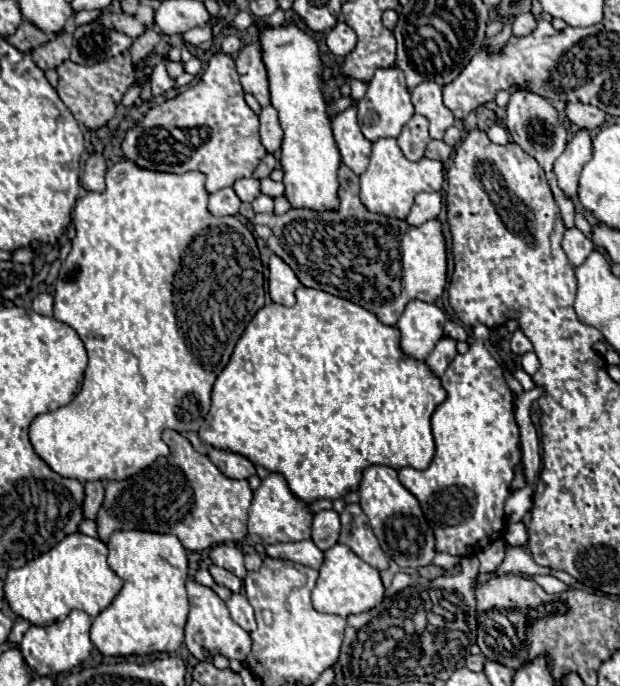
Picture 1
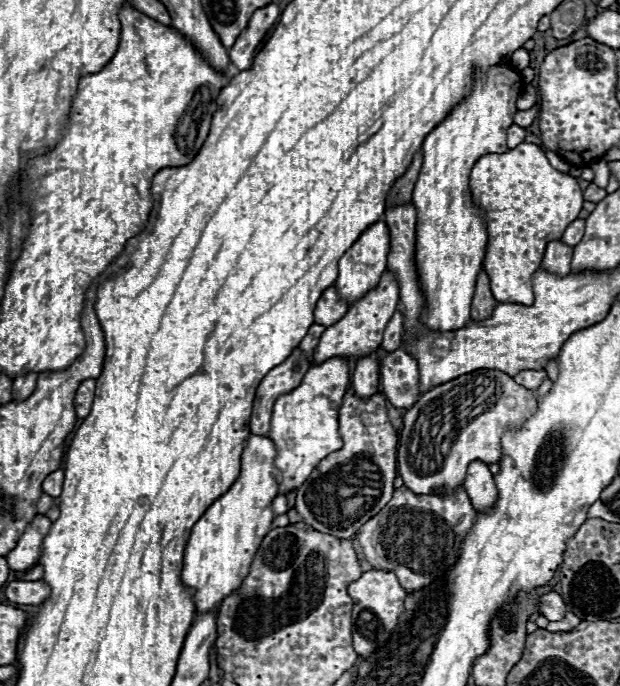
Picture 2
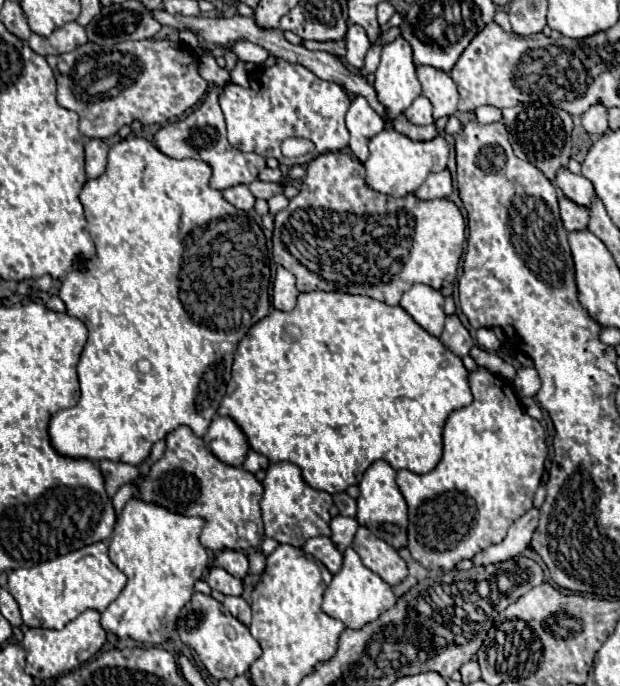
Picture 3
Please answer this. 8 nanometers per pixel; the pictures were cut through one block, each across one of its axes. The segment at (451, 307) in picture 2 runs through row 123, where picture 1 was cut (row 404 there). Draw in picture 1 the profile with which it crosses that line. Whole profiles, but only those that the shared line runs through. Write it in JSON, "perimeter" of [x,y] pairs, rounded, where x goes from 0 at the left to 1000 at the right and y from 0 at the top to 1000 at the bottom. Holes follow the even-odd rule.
{"perimeter":[[[773,472],[763,478],[765,501],[752,516],[739,516],[723,539],[716,542],[713,563],[723,571],[723,580],[697,603],[697,633],[703,641],[703,665],[697,676],[674,688],[668,682],[645,682],[645,703],[674,726],[677,741],[700,776],[703,805],[719,805],[729,810],[771,808],[787,790],[806,784],[816,776],[813,732],[826,720],[826,700],[835,673],[842,673],[839,630],[829,612],[829,574],[813,554],[810,534],[784,510],[782,497],[792,481]]]}

